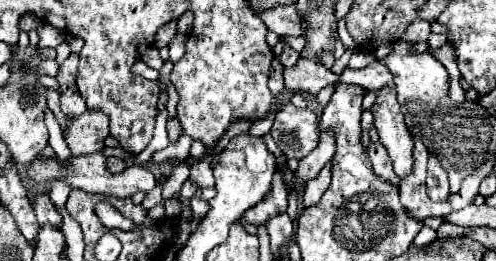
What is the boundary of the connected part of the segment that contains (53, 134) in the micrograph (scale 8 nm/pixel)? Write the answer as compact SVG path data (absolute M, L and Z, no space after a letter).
M46 108L45 110L45 123L49 130L49 145L54 150L55 154L62 162L63 169L66 166L68 157L71 155L69 148L64 140L63 132L61 131L60 125L55 119L53 113Z

